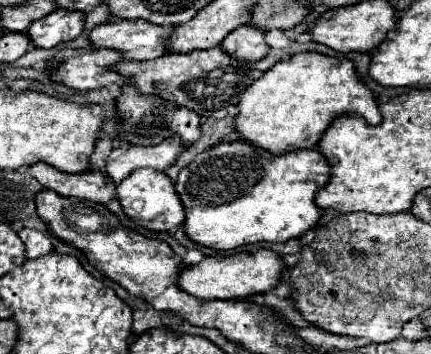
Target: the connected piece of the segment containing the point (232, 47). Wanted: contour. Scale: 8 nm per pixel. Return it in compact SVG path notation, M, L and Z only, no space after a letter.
M245 24L233 30L225 42L221 42L221 48L241 62L257 62L265 58L267 44L265 44L265 30L253 30L253 26Z

